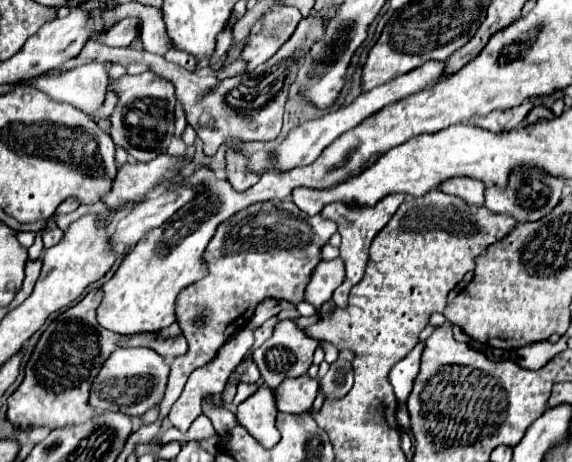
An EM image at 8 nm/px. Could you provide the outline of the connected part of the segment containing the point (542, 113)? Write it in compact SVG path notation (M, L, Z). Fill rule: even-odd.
M539 104L539 106L535 106L529 114L527 114L527 120L525 120L525 124L527 122L537 122L537 118L553 118L553 112L551 112L551 108L549 106L545 106L545 104Z

